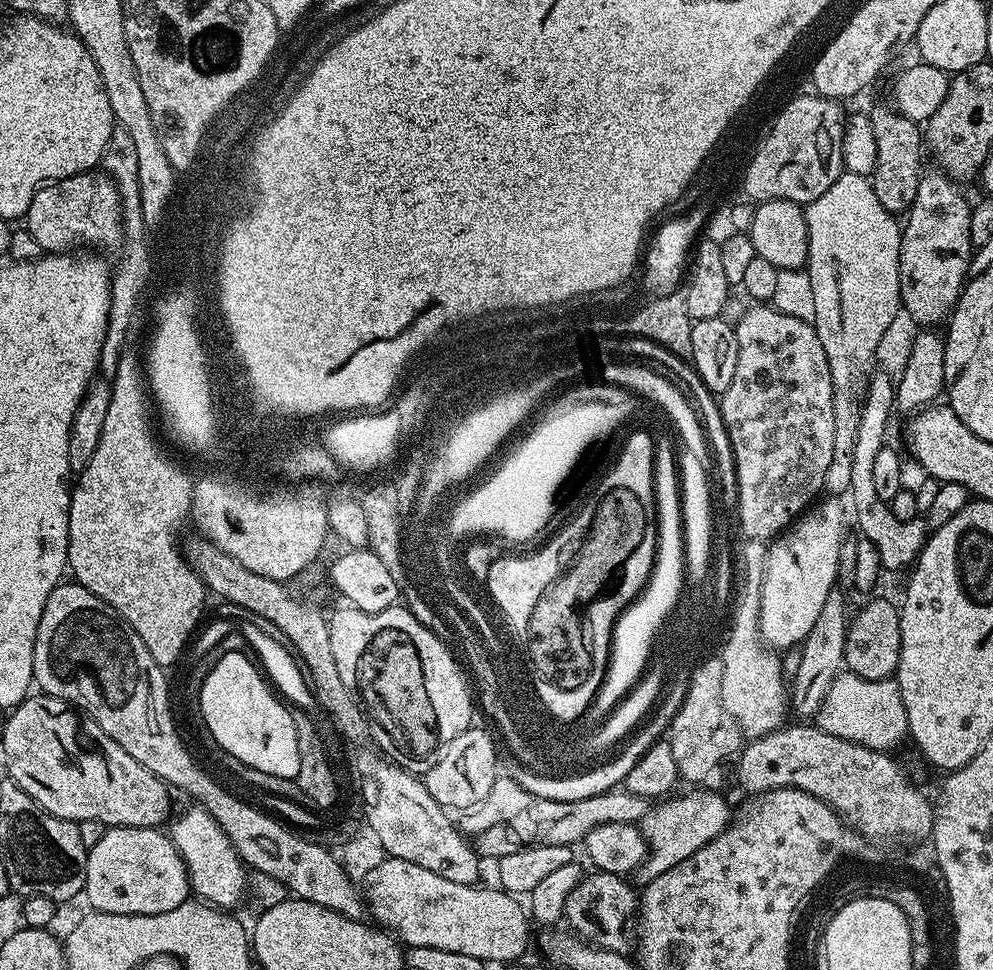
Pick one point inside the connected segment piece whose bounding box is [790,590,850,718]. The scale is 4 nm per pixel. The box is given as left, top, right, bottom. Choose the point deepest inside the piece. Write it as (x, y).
(822, 653)

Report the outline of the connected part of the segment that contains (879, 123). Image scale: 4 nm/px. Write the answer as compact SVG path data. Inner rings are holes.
M891 107L888 108L880 108L871 113L874 139L878 145L878 162L870 179L874 194L878 194L878 202L882 202L885 210L893 214L904 214L914 202L914 194L918 194L918 182L922 175L922 128L917 121L906 118Z

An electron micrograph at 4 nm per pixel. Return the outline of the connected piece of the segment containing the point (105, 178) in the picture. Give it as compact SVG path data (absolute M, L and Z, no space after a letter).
M93 170L91 172L79 172L73 176L67 176L65 180L53 180L50 184L44 184L37 188L32 196L32 201L28 207L28 214L26 217L26 227L30 234L34 234L34 242L38 242L38 246L48 254L64 254L69 250L76 250L79 244L89 244L89 249L100 250L96 248L112 248L115 249L123 238L123 210L120 205L119 191L116 188L115 182L112 180L107 172L103 170Z

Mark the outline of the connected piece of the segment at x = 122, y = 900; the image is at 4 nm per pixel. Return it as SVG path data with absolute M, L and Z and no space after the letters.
M109 827L102 834L98 846L88 850L86 862L86 882L83 895L88 896L88 908L106 914L130 914L145 916L146 914L166 914L174 910L174 906L182 906L190 898L188 871L184 859L178 854L171 835L160 828L117 828Z

